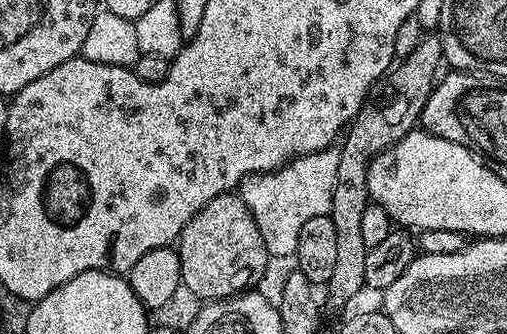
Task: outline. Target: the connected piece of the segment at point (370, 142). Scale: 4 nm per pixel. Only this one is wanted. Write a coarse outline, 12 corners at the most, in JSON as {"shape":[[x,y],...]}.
{"shape":[[420,37],[371,85],[338,147],[330,212],[339,302],[365,287],[369,164],[420,125],[443,65]]}

